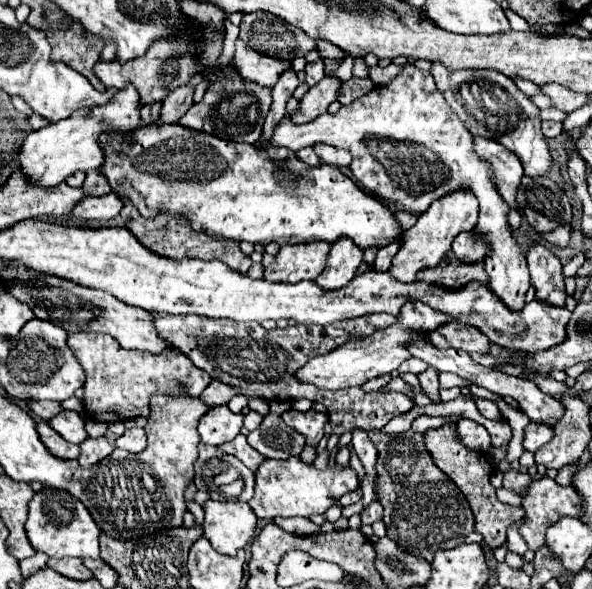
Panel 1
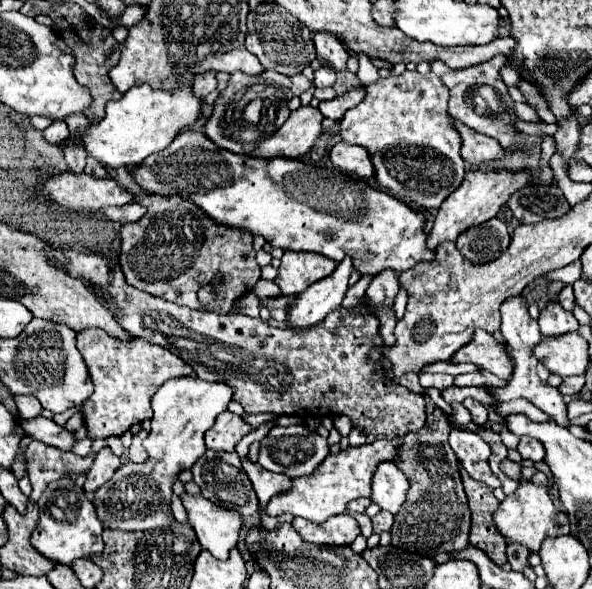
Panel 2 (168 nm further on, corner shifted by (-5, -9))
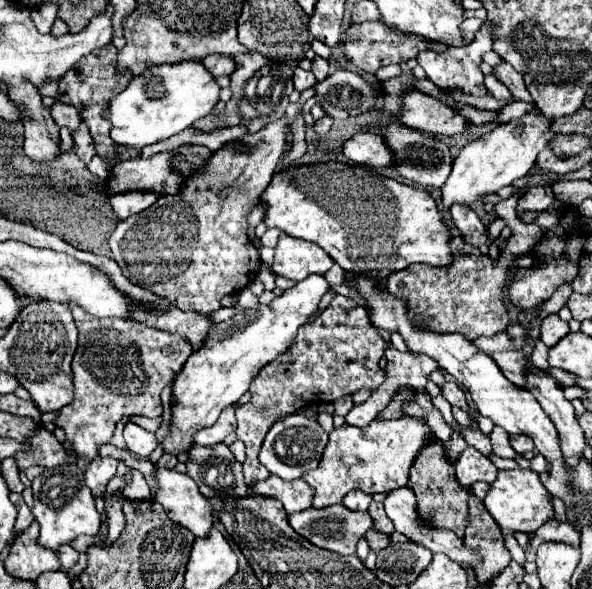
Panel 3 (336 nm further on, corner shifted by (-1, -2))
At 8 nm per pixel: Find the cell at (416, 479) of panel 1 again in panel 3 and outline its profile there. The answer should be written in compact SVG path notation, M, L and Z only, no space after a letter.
M431 443L423 447L423 451L417 455L411 467L409 485L415 491L419 515L423 517L425 523L433 527L447 527L455 531L455 535L463 537L465 527L467 527L467 497L469 495L455 479L455 467L445 459L443 443Z

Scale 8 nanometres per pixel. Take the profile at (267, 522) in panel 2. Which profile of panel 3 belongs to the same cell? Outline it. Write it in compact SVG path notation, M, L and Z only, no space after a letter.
M271 475L267 481L255 483L253 493L279 499L287 513L297 513L311 507L311 499L315 491L311 491L311 485L307 485L303 479L283 481L277 475Z

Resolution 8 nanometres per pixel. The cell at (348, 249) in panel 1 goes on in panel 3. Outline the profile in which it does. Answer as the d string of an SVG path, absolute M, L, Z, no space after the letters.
M311 275L287 289L281 297L275 297L269 305L259 303L257 307L211 327L201 349L191 353L181 373L173 379L173 399L177 403L171 405L173 421L171 433L163 441L165 453L179 455L181 451L187 451L193 445L193 435L201 427L213 425L225 407L235 405L241 395L247 393L249 383L259 369L287 351L297 335L297 329L307 323L327 289L329 283L323 275Z

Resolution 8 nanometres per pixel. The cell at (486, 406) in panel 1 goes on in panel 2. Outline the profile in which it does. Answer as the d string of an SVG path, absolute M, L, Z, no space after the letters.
M465 398L463 404L465 404L465 408L471 412L471 420L473 420L475 424L481 426L481 424L487 422L487 408L485 408L481 402L477 402L477 400L473 400L473 398Z

